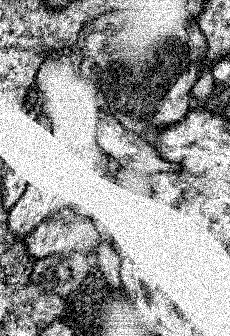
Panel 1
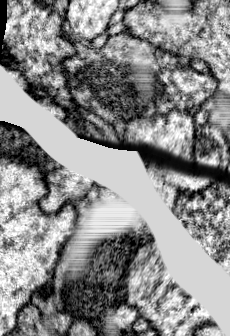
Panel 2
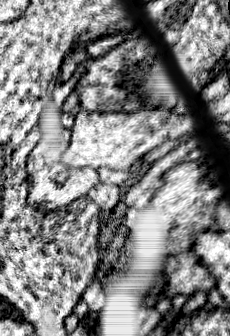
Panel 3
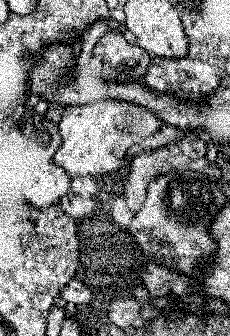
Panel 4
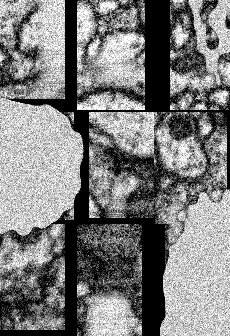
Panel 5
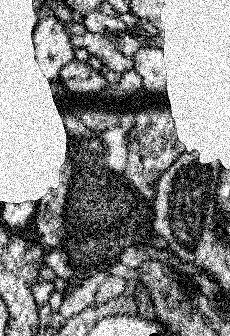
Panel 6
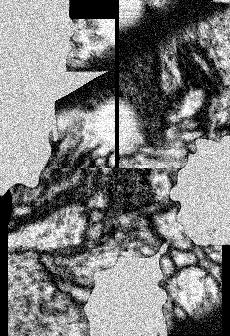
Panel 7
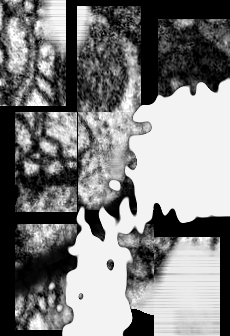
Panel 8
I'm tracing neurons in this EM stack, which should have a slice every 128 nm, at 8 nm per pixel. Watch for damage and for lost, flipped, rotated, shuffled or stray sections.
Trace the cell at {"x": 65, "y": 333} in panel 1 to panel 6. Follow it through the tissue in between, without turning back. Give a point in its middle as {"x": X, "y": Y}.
{"x": 59, "y": 261}

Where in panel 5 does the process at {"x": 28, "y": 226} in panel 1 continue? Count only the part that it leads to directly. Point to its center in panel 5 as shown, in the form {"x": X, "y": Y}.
{"x": 137, "y": 120}

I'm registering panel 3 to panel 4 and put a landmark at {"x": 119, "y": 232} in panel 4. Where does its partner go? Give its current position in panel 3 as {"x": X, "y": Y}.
{"x": 128, "y": 223}

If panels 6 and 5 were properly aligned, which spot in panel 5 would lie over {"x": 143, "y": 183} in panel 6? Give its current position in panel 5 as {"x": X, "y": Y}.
{"x": 96, "y": 198}

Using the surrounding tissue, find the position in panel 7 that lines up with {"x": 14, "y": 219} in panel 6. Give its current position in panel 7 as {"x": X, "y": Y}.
{"x": 208, "y": 89}

